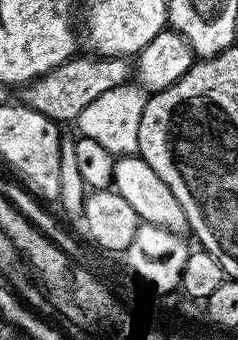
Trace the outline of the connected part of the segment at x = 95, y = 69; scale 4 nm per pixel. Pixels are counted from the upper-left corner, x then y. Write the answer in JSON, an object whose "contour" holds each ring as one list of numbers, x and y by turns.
{"contour":[[75,55,58,69,37,77,29,85,21,86,21,104,40,111,40,115,51,117,59,123,77,122,80,111,93,103,98,96,112,91,112,87,127,84,132,77,132,65,125,57,99,57,97,55]]}

